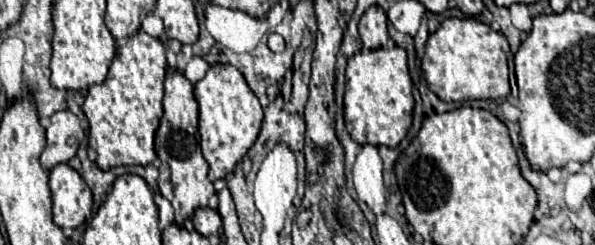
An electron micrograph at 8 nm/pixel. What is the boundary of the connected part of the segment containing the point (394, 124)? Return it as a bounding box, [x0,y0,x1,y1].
[344,48,412,148]

